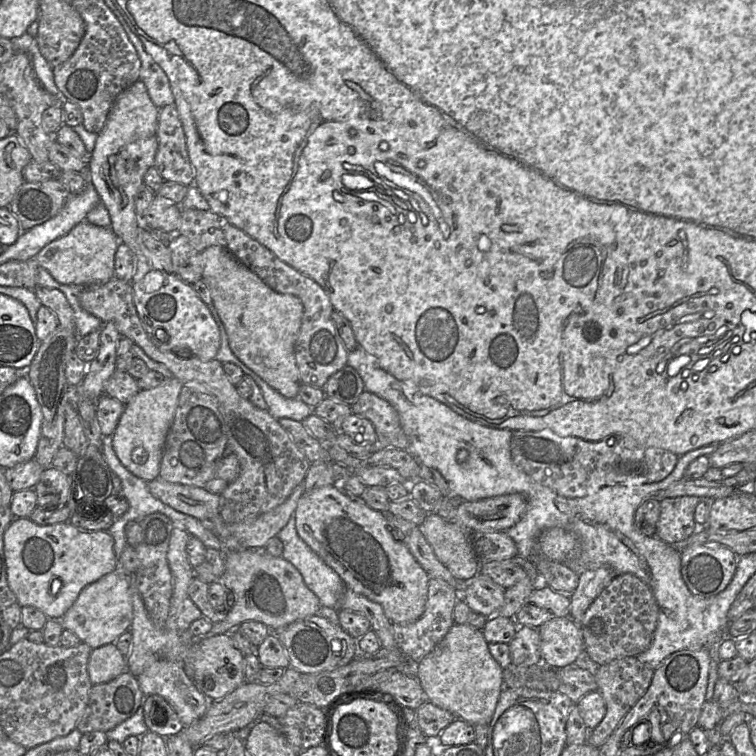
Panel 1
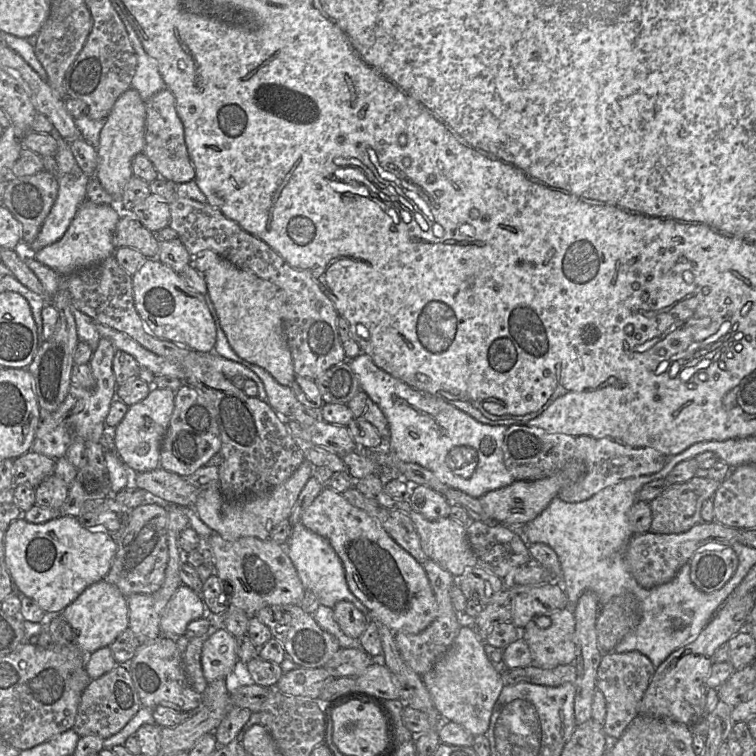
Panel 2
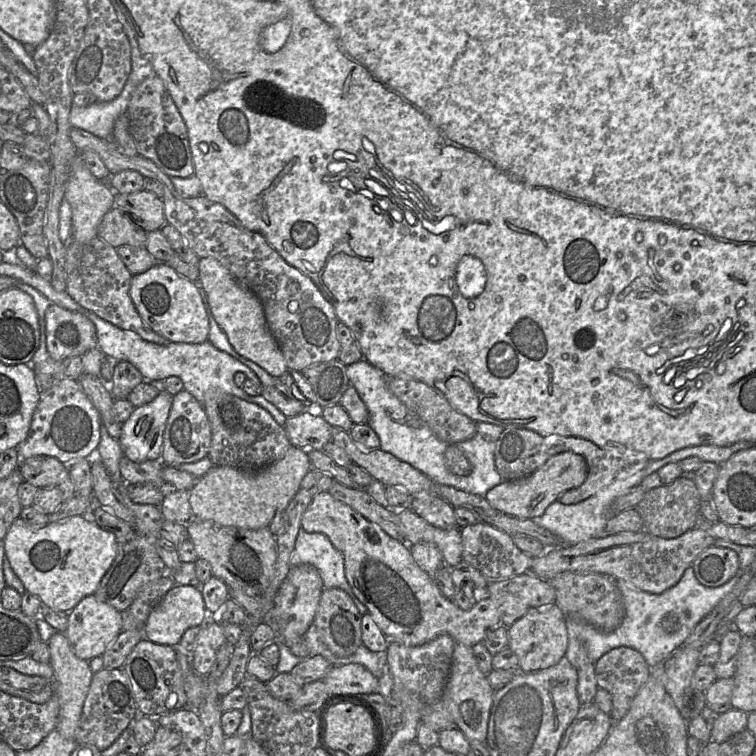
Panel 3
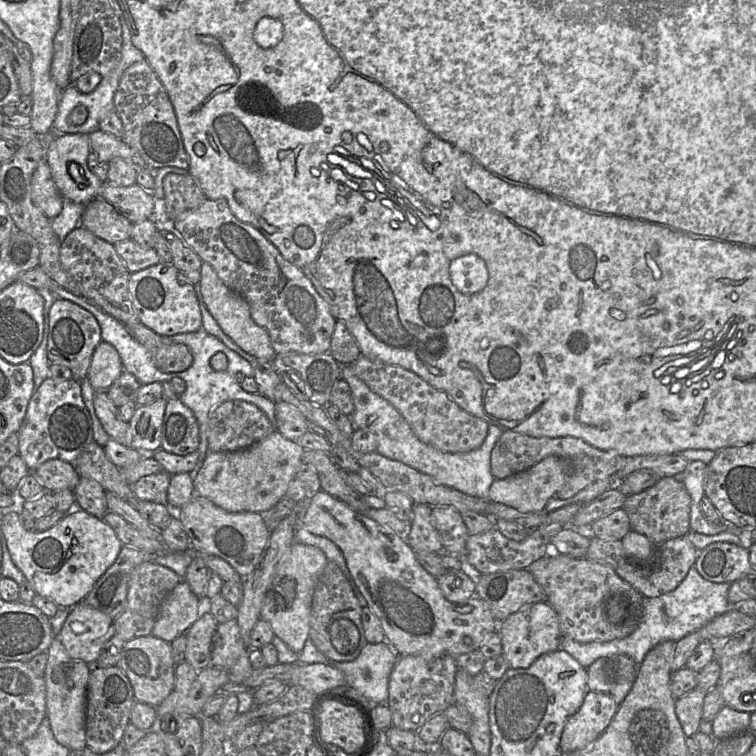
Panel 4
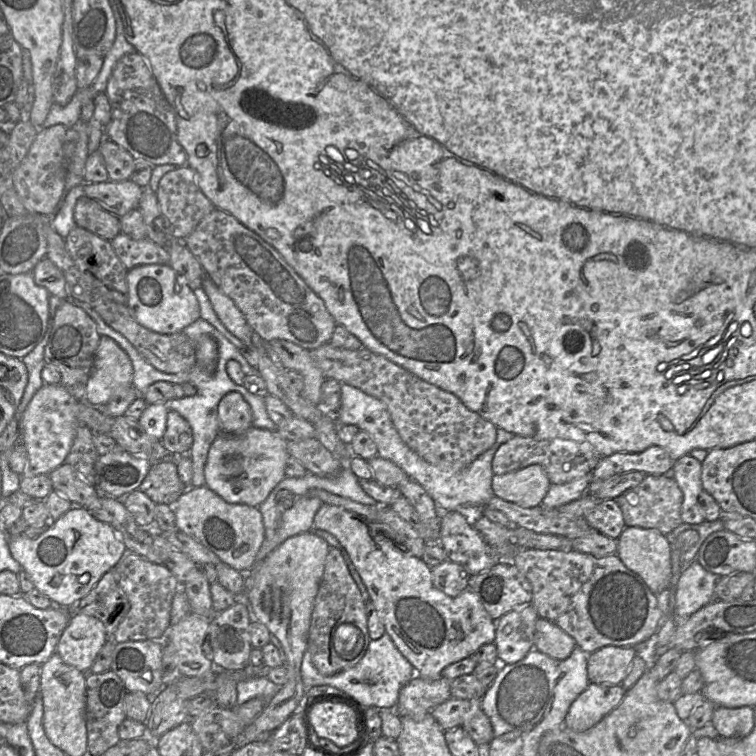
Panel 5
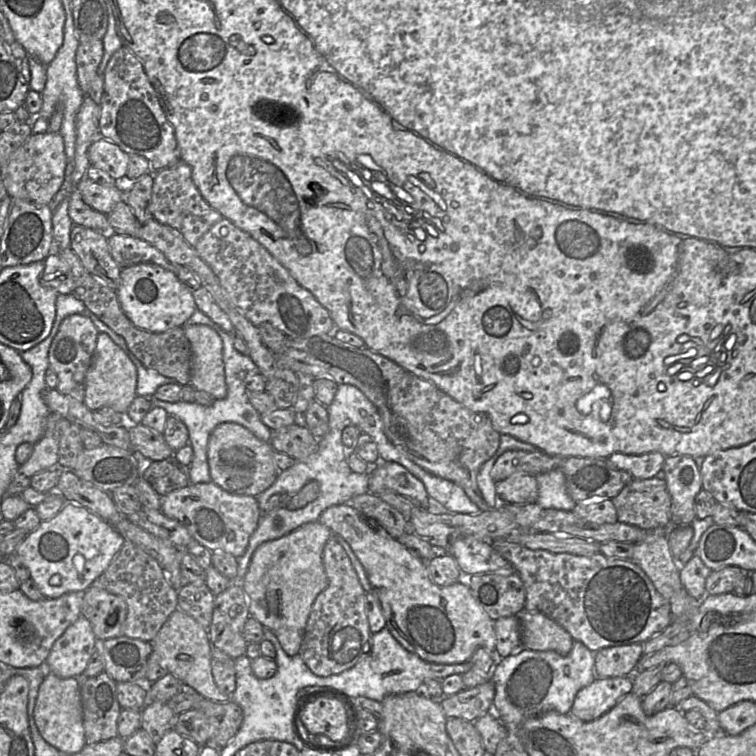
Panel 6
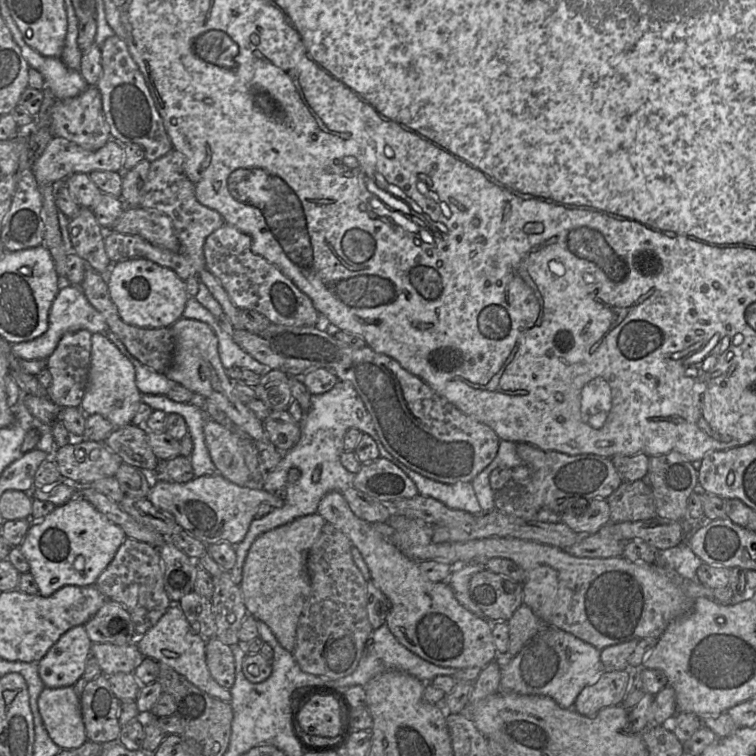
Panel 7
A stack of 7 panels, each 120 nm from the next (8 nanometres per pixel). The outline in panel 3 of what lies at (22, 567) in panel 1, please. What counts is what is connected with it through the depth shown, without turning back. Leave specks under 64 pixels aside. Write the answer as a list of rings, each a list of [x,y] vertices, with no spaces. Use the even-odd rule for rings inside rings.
[[[88,515],[49,522],[41,528],[33,528],[18,517],[9,527],[4,543],[5,556],[22,581],[25,591],[37,596],[46,606],[64,612],[71,612],[84,597],[95,593],[118,553],[118,541],[114,533],[101,528]]]

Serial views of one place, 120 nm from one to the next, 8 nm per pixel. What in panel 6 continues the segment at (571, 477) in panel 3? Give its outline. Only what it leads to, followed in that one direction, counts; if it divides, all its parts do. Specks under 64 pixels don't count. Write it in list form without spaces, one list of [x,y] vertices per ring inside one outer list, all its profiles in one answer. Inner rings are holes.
[[[517,472],[504,480],[496,481],[495,490],[502,504],[535,503],[538,497],[536,478],[526,472]]]

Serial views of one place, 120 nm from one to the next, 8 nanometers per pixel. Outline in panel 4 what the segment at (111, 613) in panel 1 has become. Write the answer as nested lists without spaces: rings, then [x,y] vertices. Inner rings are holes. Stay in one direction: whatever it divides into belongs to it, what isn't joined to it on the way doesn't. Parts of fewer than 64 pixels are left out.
[[[80,602],[74,607],[70,608],[72,610],[70,611],[66,621],[64,622],[59,635],[55,636],[55,638],[58,638],[61,641],[67,653],[73,659],[81,660],[86,663],[95,662],[97,661],[104,645],[115,635],[114,620],[105,613],[85,604],[84,602]]]

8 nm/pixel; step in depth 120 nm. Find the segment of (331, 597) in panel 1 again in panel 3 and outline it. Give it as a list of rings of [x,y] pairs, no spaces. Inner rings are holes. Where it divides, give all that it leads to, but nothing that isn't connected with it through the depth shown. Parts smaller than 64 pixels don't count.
[[[302,527],[298,532],[295,547],[290,557],[292,567],[314,566],[323,581],[324,589],[340,588],[353,600],[361,615],[368,613],[366,606],[355,596],[345,576],[342,553],[322,533],[308,533]]]

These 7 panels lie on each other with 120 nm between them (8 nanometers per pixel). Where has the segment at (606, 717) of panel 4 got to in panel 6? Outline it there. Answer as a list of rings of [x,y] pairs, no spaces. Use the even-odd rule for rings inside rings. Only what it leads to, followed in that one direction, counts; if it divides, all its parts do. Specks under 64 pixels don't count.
[[[632,677],[595,679],[575,696],[570,714],[584,722],[594,721],[632,692]]]

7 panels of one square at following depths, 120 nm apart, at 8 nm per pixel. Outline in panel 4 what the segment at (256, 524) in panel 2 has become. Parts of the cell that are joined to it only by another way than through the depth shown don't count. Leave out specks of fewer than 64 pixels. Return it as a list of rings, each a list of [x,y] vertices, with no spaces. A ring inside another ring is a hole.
[[[278,430],[252,446],[235,452],[212,452],[206,455],[204,463],[193,479],[194,495],[208,498],[218,507],[232,513],[262,513],[273,509],[285,497],[288,487],[303,463],[305,449],[298,443],[286,439]]]

